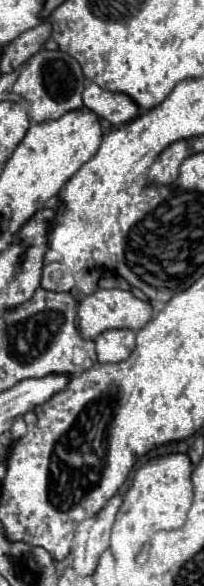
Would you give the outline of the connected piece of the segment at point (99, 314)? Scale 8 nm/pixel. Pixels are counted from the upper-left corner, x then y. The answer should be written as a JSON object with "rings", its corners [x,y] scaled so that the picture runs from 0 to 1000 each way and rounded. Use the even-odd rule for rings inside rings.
{"rings":[[[466,495],[436,505],[407,505],[387,515],[387,529],[377,529],[377,546],[387,546],[387,560],[407,577],[456,580],[475,577],[495,567],[515,563],[554,563],[554,560],[632,560],[632,563],[681,563],[701,560],[750,539],[750,522],[740,515],[681,512],[662,509],[632,495]]]}

